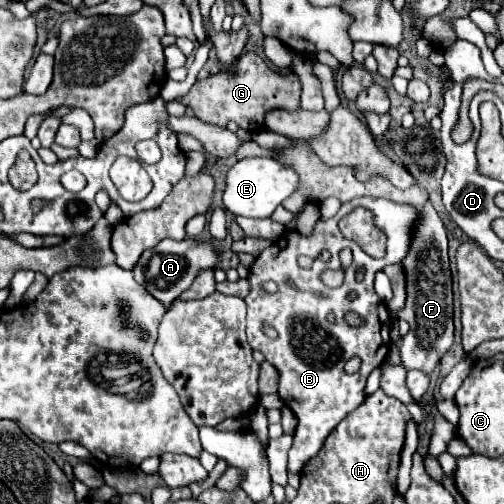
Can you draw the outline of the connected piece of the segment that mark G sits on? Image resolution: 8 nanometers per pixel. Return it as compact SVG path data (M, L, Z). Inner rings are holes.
M244 52L236 66L234 72L218 72L206 80L198 80L186 96L180 98L190 112L196 118L202 118L204 122L216 124L216 126L226 126L228 122L236 122L248 132L264 128L264 114L274 108L284 108L284 110L298 110L300 108L300 80L292 72L288 76L282 76L266 66L266 62L256 54L256 52Z

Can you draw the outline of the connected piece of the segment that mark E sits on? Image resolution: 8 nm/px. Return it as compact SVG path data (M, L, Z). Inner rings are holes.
M242 158L230 170L226 178L224 206L232 214L248 218L268 218L286 198L300 188L298 174L274 158Z

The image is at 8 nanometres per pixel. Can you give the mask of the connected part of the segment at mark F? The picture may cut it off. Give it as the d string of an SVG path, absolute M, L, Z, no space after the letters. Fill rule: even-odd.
M432 204L422 206L422 224L418 224L414 240L410 240L410 254L406 254L400 264L406 272L406 306L400 312L400 318L410 324L410 332L402 338L400 344L402 366L406 370L432 372L454 342L454 294L448 260L448 240L444 224Z

